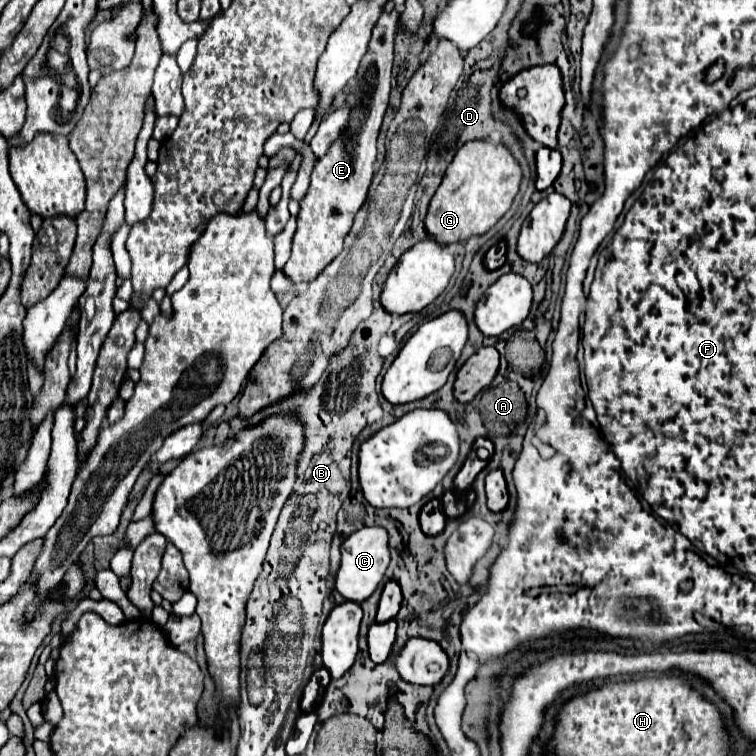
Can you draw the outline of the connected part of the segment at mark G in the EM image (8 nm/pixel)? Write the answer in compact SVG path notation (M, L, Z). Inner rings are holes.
M465 143L453 157L443 183L429 203L425 231L441 245L463 243L473 235L487 233L511 207L521 183L521 167L515 157L499 143Z

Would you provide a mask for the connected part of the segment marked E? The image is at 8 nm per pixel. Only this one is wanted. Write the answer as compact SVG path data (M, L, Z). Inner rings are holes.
M391 11L391 13L383 13L381 19L377 21L375 29L373 29L373 37L369 43L369 49L361 61L359 73L357 73L357 85L353 91L355 101L351 101L351 115L349 115L349 123L345 125L345 131L341 135L341 139L337 139L337 143L333 143L333 147L329 147L329 151L317 159L315 169L311 173L311 185L305 193L305 197L301 199L301 211L297 215L297 231L293 237L293 253L287 261L287 265L283 267L283 273L289 281L293 283L307 283L313 281L343 249L343 239L349 233L351 225L353 225L353 217L355 213L361 209L361 205L367 199L367 191L371 185L371 177L373 177L373 163L375 163L375 143L377 143L377 133L387 109L387 101L389 101L389 91L391 91L391 67L393 67L393 37L399 25L399 13Z

